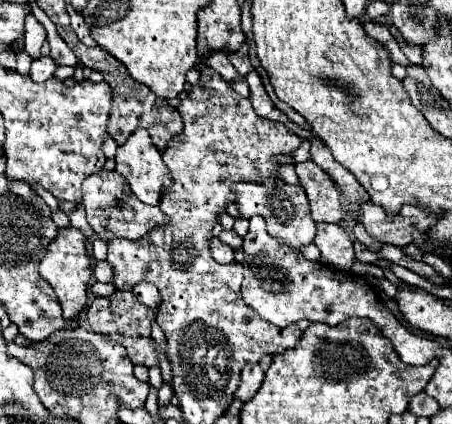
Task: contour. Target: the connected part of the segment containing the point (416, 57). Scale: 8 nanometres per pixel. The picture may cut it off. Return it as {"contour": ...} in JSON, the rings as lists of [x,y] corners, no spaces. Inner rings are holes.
{"contour":[[[399,37],[399,47],[401,47],[401,51],[405,53],[405,57],[413,63],[413,65],[421,65],[421,55],[423,55],[423,49],[421,47],[411,47],[411,45],[407,45],[405,41],[403,41],[403,37]]]}

